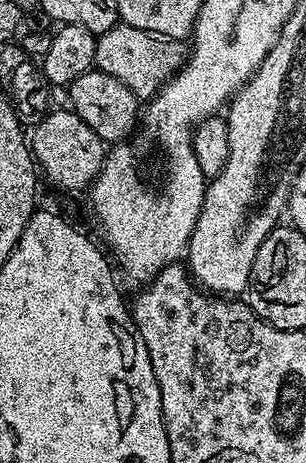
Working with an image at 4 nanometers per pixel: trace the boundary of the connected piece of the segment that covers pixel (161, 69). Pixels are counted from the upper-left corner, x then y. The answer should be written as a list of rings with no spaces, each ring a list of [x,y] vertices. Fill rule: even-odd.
[[[119,21],[96,38],[94,63],[97,71],[123,82],[141,101],[157,95],[166,84],[189,61],[189,45],[185,41],[155,36],[131,24]]]

